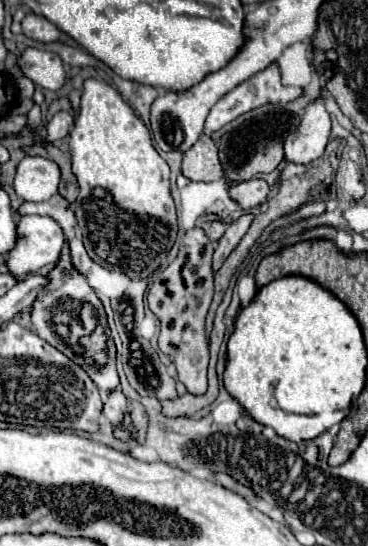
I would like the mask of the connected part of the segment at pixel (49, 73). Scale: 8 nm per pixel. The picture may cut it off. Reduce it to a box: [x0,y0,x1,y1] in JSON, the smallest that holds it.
[19,48,65,90]

